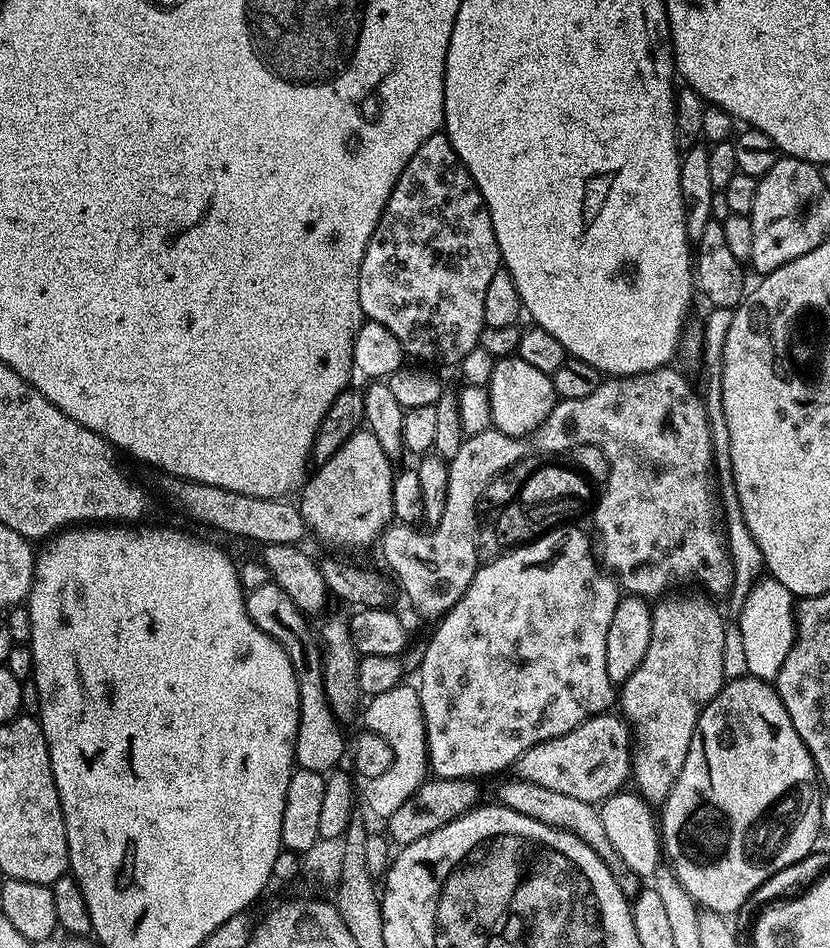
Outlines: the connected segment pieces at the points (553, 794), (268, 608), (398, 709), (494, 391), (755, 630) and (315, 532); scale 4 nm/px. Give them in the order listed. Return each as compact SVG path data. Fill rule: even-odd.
M512 778L509 784L501 786L498 800L510 810L526 814L526 818L534 818L534 822L542 822L551 828L561 828L564 832L577 836L586 846L590 846L590 850L594 850L594 854L598 854L598 858L602 858L624 896L632 898L641 891L641 877L635 876L624 865L614 846L610 846L610 838L606 838L606 829L602 826L600 810L596 804L582 802L582 798L570 798L570 794L558 794L558 790L546 790L546 786L534 786L534 782L526 782L519 778Z
M275 582L258 586L258 590L247 593L248 613L262 631L270 634L288 651L290 662L296 671L296 681L300 691L300 721L296 735L296 764L306 770L329 773L346 756L346 736L340 733L341 721L337 719L332 703L324 693L324 666L322 648L308 629L305 613Z
M400 682L395 688L385 693L373 695L368 700L368 709L364 712L363 727L370 732L382 734L386 742L390 742L390 750L394 754L394 762L386 774L374 778L367 785L368 804L381 818L391 816L402 802L420 791L430 772L428 760L428 734L424 729L424 711L420 705L420 693L406 682Z
M518 354L502 356L496 360L486 387L491 398L492 427L502 434L521 438L531 437L536 428L546 422L558 399L551 375L530 366L530 362L522 362Z
M757 579L748 591L744 609L739 612L738 620L740 620L740 648L744 651L744 664L748 667L745 668L747 675L771 681L778 674L786 654L796 641L792 592L777 580Z
M358 431L319 467L307 477L299 493L298 507L307 531L324 546L364 548L367 544L375 545L393 519L394 464L382 450L378 438L370 431Z

